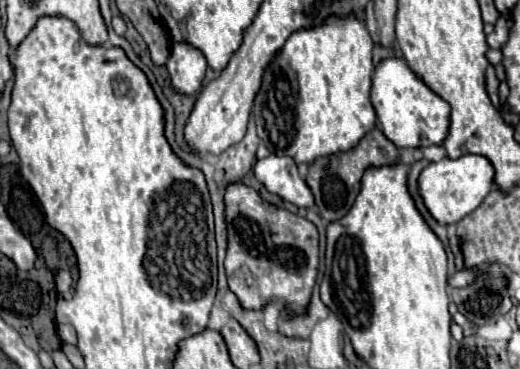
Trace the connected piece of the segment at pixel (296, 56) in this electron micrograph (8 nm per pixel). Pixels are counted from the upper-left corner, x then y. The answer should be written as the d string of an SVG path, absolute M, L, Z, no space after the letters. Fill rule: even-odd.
M329 16L329 20L321 28L291 34L279 56L265 70L261 92L257 94L257 100L253 104L257 136L269 148L269 152L277 156L291 156L297 164L311 166L317 158L355 148L361 138L375 128L377 122L377 114L369 100L373 72L371 52L373 42L365 24L353 20L351 16L345 20Z

